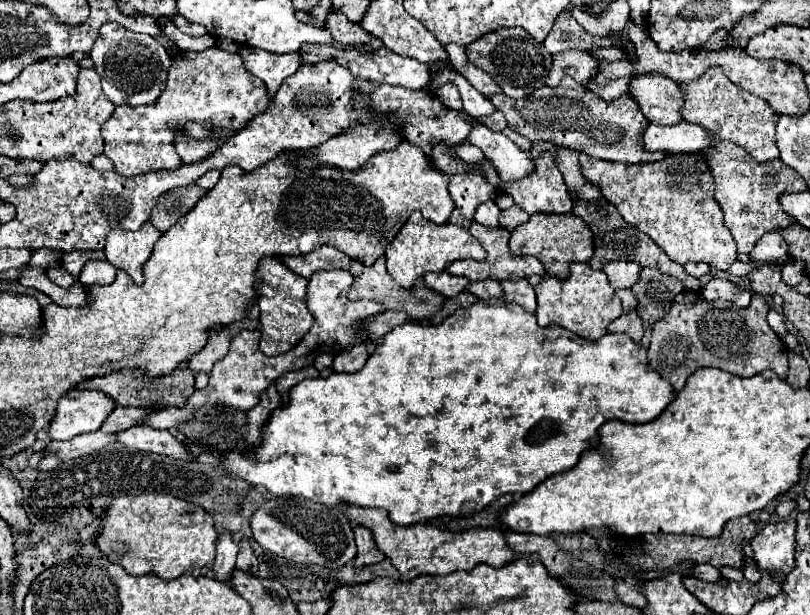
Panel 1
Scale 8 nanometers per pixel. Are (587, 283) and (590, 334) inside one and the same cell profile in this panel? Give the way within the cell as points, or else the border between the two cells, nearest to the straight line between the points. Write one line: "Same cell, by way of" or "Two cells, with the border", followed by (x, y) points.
Same cell, by way of (591, 312), (596, 323)

